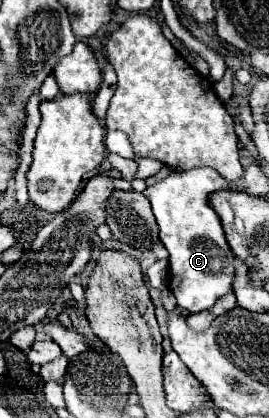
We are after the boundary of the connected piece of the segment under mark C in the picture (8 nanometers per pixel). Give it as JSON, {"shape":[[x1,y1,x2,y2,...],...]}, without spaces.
{"shape":[[193,168,185,172,171,172,165,180,149,186,143,194,153,206,157,224,159,224,159,236,163,246,169,250,169,264,171,264,171,290,177,298,177,306,185,308,187,312,201,312,211,308,217,300,221,300,233,286,235,280,235,254,231,252,225,232,221,226,221,220,217,212,209,204,209,196,219,190,229,190,231,184,225,182,213,168]]}

